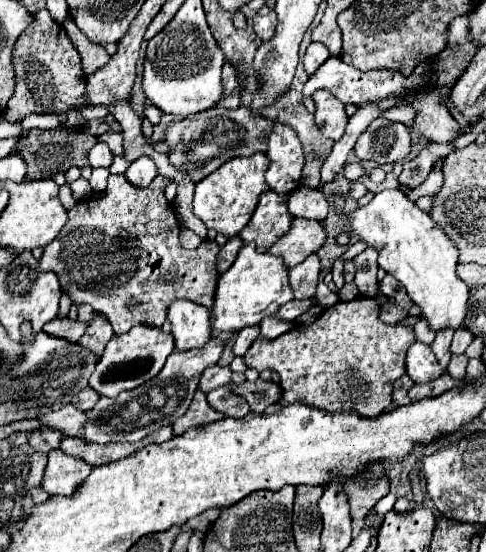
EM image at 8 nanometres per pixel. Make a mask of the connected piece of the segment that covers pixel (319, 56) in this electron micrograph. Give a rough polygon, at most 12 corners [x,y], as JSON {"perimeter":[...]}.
{"perimeter":[[311,43],[305,57],[307,75],[313,75],[329,57],[327,47]]}

